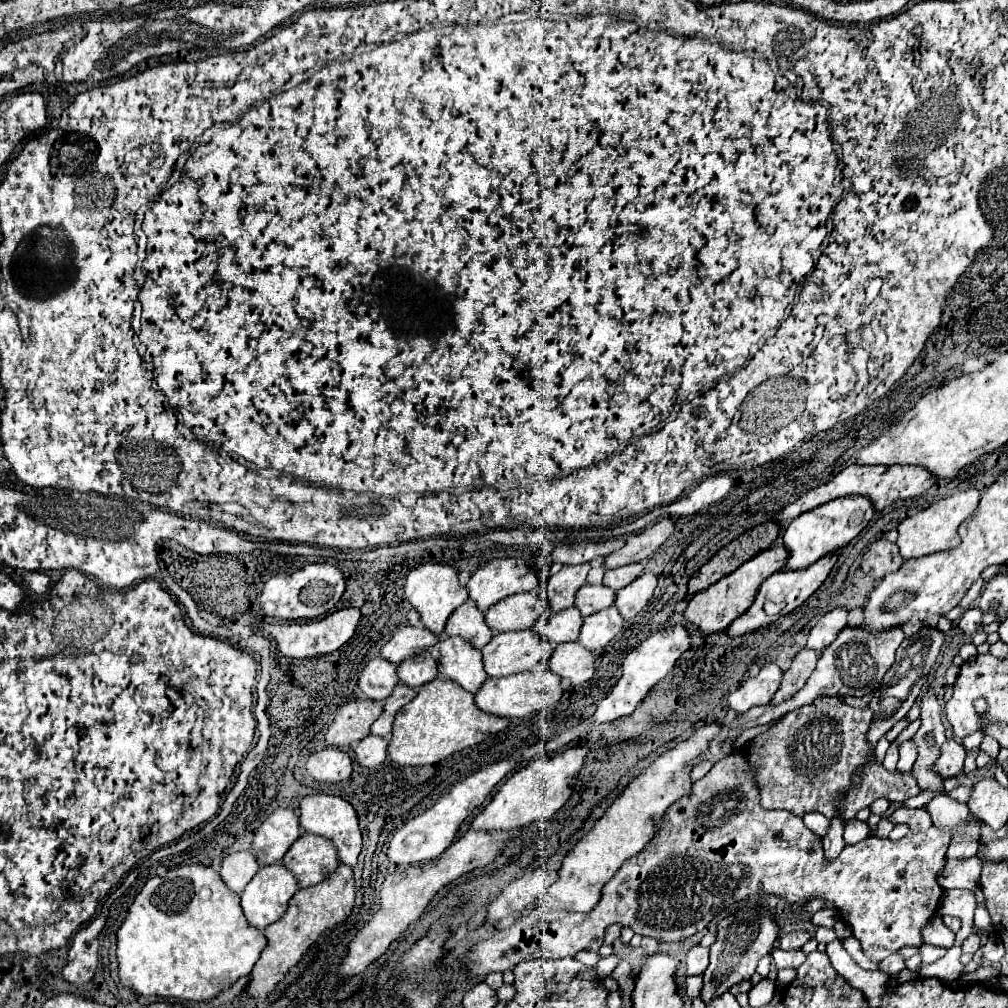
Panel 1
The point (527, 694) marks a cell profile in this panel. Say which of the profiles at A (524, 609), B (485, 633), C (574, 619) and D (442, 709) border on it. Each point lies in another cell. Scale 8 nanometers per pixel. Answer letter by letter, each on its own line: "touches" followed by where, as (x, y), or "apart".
A: apart
B: apart
C: apart
D: touches (488, 712)

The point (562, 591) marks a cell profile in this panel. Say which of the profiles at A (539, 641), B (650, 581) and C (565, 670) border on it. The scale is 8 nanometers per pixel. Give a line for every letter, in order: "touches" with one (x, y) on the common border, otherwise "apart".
A: apart
B: apart
C: apart

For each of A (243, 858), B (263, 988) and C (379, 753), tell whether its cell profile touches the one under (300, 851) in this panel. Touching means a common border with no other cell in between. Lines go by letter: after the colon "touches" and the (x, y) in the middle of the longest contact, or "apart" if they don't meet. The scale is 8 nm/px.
A: apart
B: touches (322, 880)
C: apart

